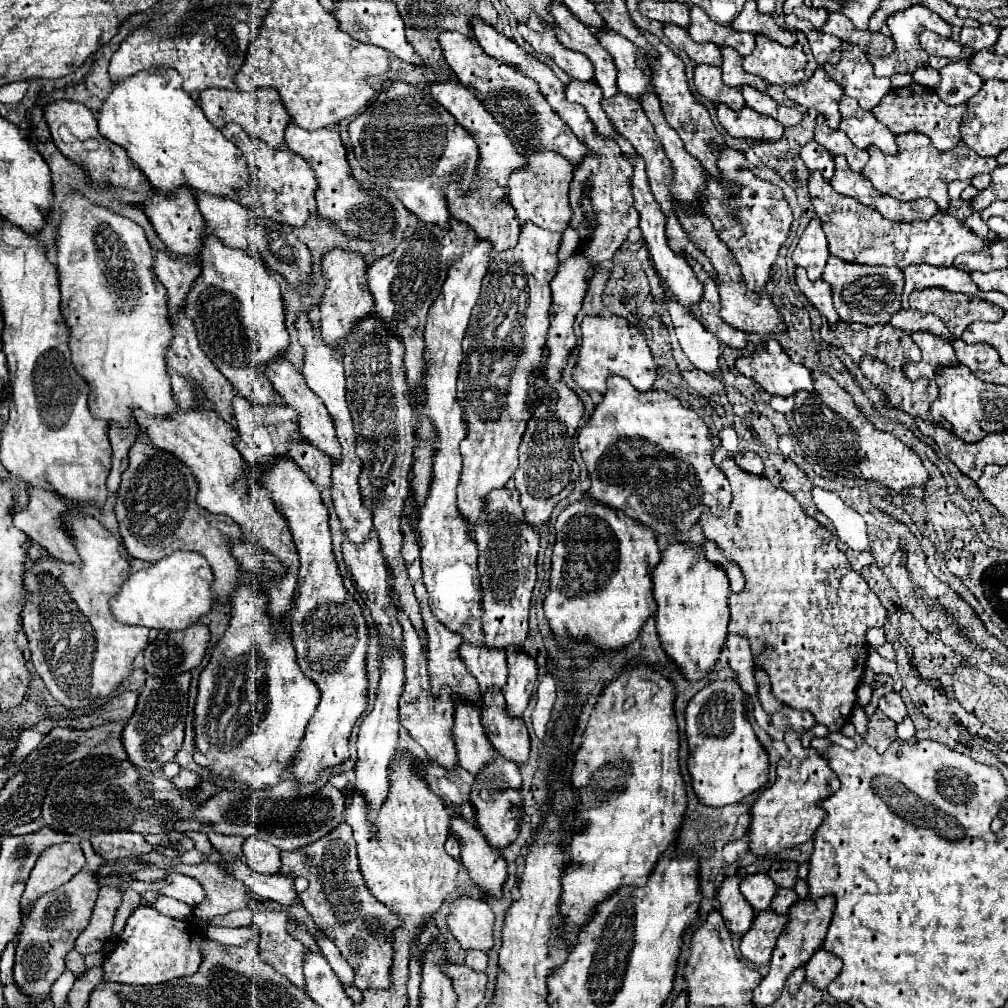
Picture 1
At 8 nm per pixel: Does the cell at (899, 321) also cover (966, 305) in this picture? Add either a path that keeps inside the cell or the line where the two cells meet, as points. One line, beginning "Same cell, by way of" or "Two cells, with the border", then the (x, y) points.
Two cells, with the border (907, 307), (916, 309), (921, 313), (936, 315), (954, 338)

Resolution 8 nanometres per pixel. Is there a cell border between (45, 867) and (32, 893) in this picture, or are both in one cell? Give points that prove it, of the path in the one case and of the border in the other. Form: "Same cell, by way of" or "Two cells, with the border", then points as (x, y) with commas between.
Same cell, by way of (37, 880)

